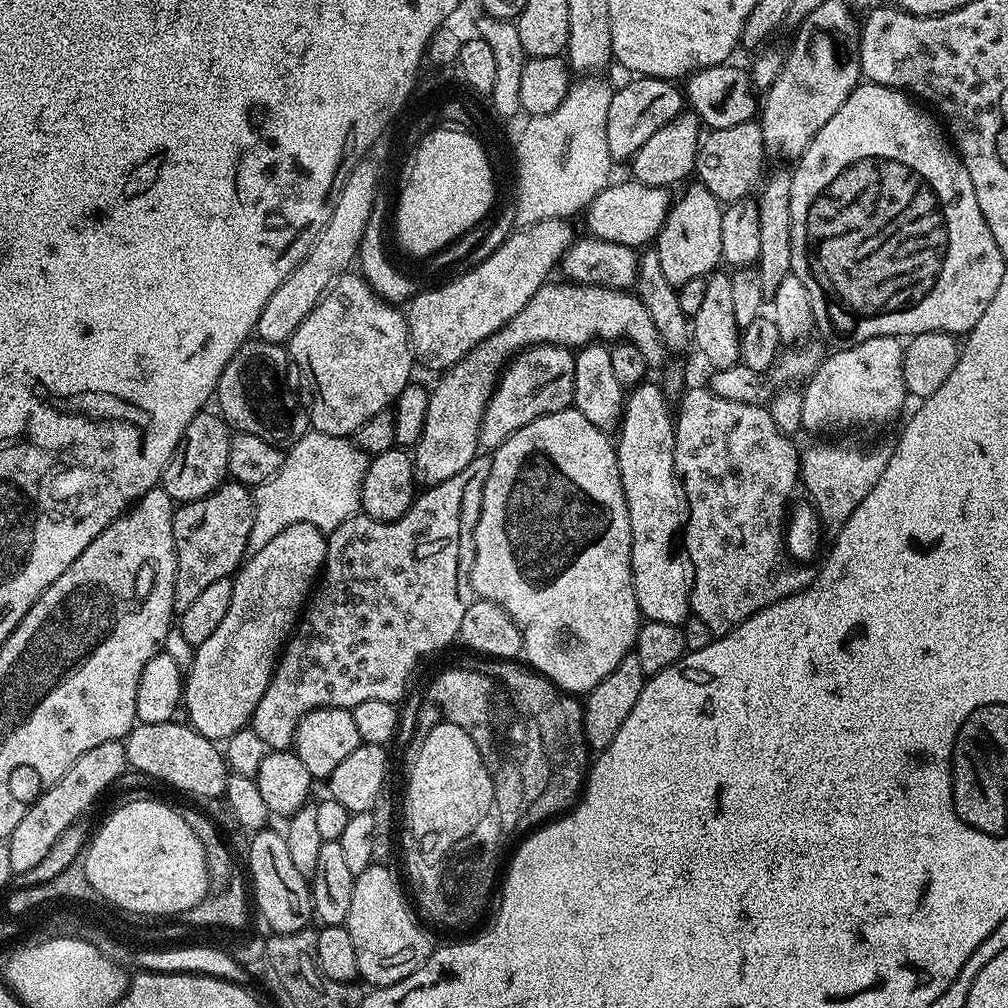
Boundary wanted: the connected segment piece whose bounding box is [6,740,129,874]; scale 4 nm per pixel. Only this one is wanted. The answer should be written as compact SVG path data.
M118 740L102 742L102 746L94 746L94 750L86 750L62 774L58 782L47 785L29 803L26 814L22 814L22 822L14 826L12 835L6 841L10 854L10 866L13 873L32 872L52 852L52 847L64 836L64 831L119 778L123 772L129 771L128 759L123 743Z

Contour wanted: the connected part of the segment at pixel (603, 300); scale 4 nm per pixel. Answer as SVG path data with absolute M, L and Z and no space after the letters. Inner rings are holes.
M571 282L552 283L544 283L538 290L538 294L534 294L534 298L530 298L530 302L526 302L526 306L522 306L522 310L518 310L518 314L514 318L510 318L510 322L506 322L506 326L502 326L494 334L490 334L490 338L478 342L478 346L474 346L474 350L467 352L453 368L447 369L441 375L444 377L436 385L431 385L424 425L420 431L418 442L410 452L412 471L417 485L431 486L441 484L446 478L454 478L454 474L458 474L458 470L464 469L476 457L480 448L482 414L486 410L492 392L496 389L496 382L508 361L517 352L524 351L525 348L533 348L536 344L557 344L563 348L579 350L585 344L593 342L627 342L638 346L638 350L642 350L642 355L646 358L649 366L656 366L663 362L664 356L666 357L666 349L658 334L658 326L654 326L650 314L646 314L646 306L642 306L640 299L631 291Z

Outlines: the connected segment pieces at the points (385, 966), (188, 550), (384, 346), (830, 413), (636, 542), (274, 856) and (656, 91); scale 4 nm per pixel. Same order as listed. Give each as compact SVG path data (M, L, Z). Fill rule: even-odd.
M372 863L356 876L350 914L346 921L350 942L354 942L354 954L358 957L360 976L368 979L372 986L396 984L414 974L418 966L427 962L428 953L434 948L434 944L428 941L427 930L412 913L410 900L408 905L399 878L391 870L391 867Z
M225 482L206 498L181 503L172 513L176 577L173 613L179 614L195 602L202 590L218 578L229 578L239 569L248 552L250 526L254 526L254 492L247 484Z
M345 274L338 277L328 289L328 293L318 301L314 306L314 310L310 310L310 314L306 314L306 318L302 318L302 326L298 326L298 330L294 330L292 339L287 341L286 347L290 353L290 360L293 365L296 364L304 371L304 376L308 379L308 388L312 391L312 404L310 403L310 424L315 431L322 434L330 434L331 436L351 437L362 426L362 422L366 422L370 418L374 418L374 414L385 411L395 401L398 394L402 394L404 387L413 379L412 364L414 365L414 353L412 345L408 339L408 318L407 315L395 303L388 303L382 297L377 296L374 289L367 283L360 274Z
M895 336L870 338L861 344L844 346L841 352L828 355L807 379L802 391L802 422L807 431L824 432L843 424L868 424L876 412L880 424L888 424L906 401L902 358L904 344Z
M645 382L637 384L627 393L624 401L624 418L620 421L618 437L615 441L618 470L622 478L622 490L628 503L630 514L630 534L632 535L632 585L640 615L645 621L670 622L683 625L690 615L692 603L692 563L690 554L684 549L682 533L688 522L688 503L684 488L674 466L674 427L673 409L668 409L665 389Z
M257 831L248 848L248 868L252 871L250 888L254 893L254 904L260 907L266 923L273 933L297 932L313 923L312 894L309 881L293 865L284 836L278 831Z
M653 76L632 78L629 84L617 87L606 114L606 146L610 146L613 161L627 161L662 126L681 115L686 100L671 80L655 80Z

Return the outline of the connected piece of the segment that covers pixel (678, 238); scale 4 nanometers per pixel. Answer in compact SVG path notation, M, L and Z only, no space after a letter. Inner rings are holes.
M692 182L688 192L673 199L668 216L654 241L658 262L667 280L677 286L690 282L690 278L707 277L717 271L722 254L722 204L705 184Z

